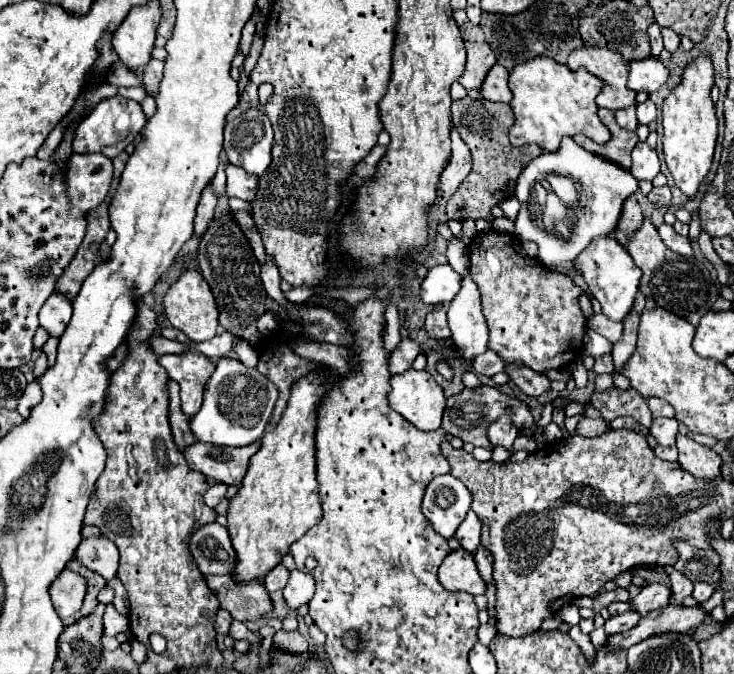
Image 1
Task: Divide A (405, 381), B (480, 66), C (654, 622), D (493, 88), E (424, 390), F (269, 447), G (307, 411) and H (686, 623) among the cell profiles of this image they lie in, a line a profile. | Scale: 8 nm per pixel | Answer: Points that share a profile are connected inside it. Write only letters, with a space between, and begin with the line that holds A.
A E
B
C H
D
F G

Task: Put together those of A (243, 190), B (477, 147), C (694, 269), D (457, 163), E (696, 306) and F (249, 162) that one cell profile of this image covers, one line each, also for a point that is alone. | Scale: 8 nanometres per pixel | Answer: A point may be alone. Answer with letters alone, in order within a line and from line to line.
A
B
C E
D
F

